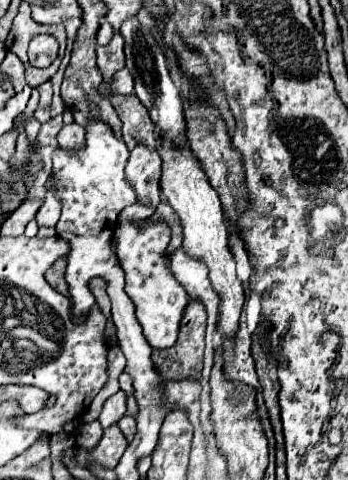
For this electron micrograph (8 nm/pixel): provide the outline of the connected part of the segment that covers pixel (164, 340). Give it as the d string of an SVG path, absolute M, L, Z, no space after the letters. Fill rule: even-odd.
M119 220L115 230L115 254L125 270L125 292L135 304L135 316L141 324L143 336L155 350L171 348L177 342L179 324L189 304L187 290L173 276L167 260L167 246L171 242L171 228L163 220Z

